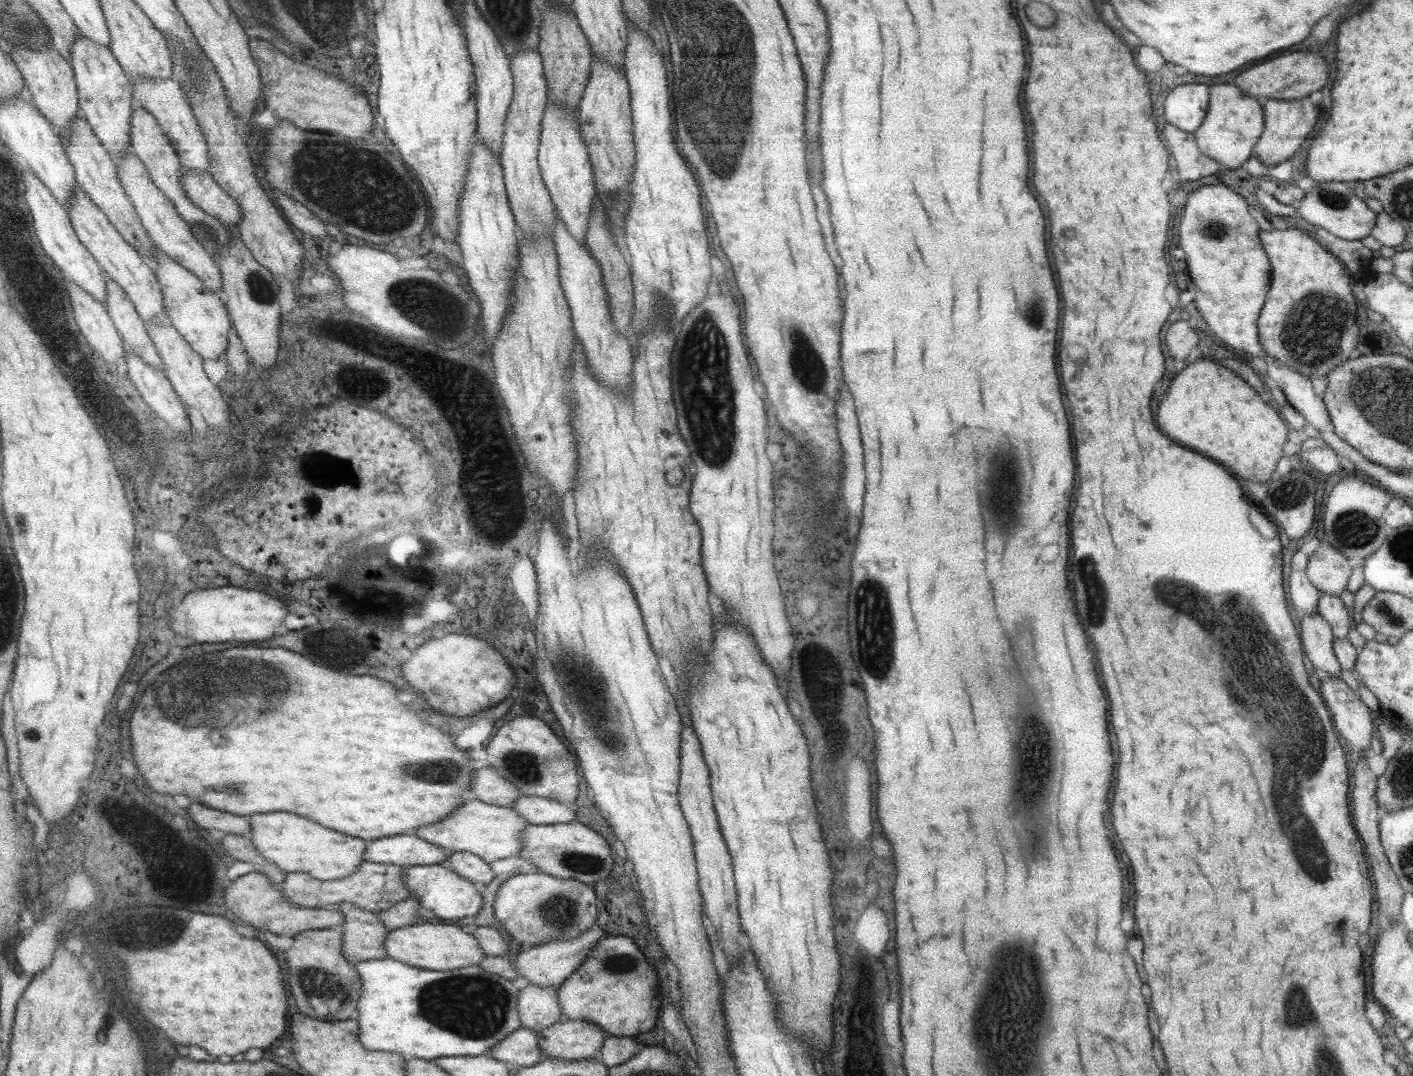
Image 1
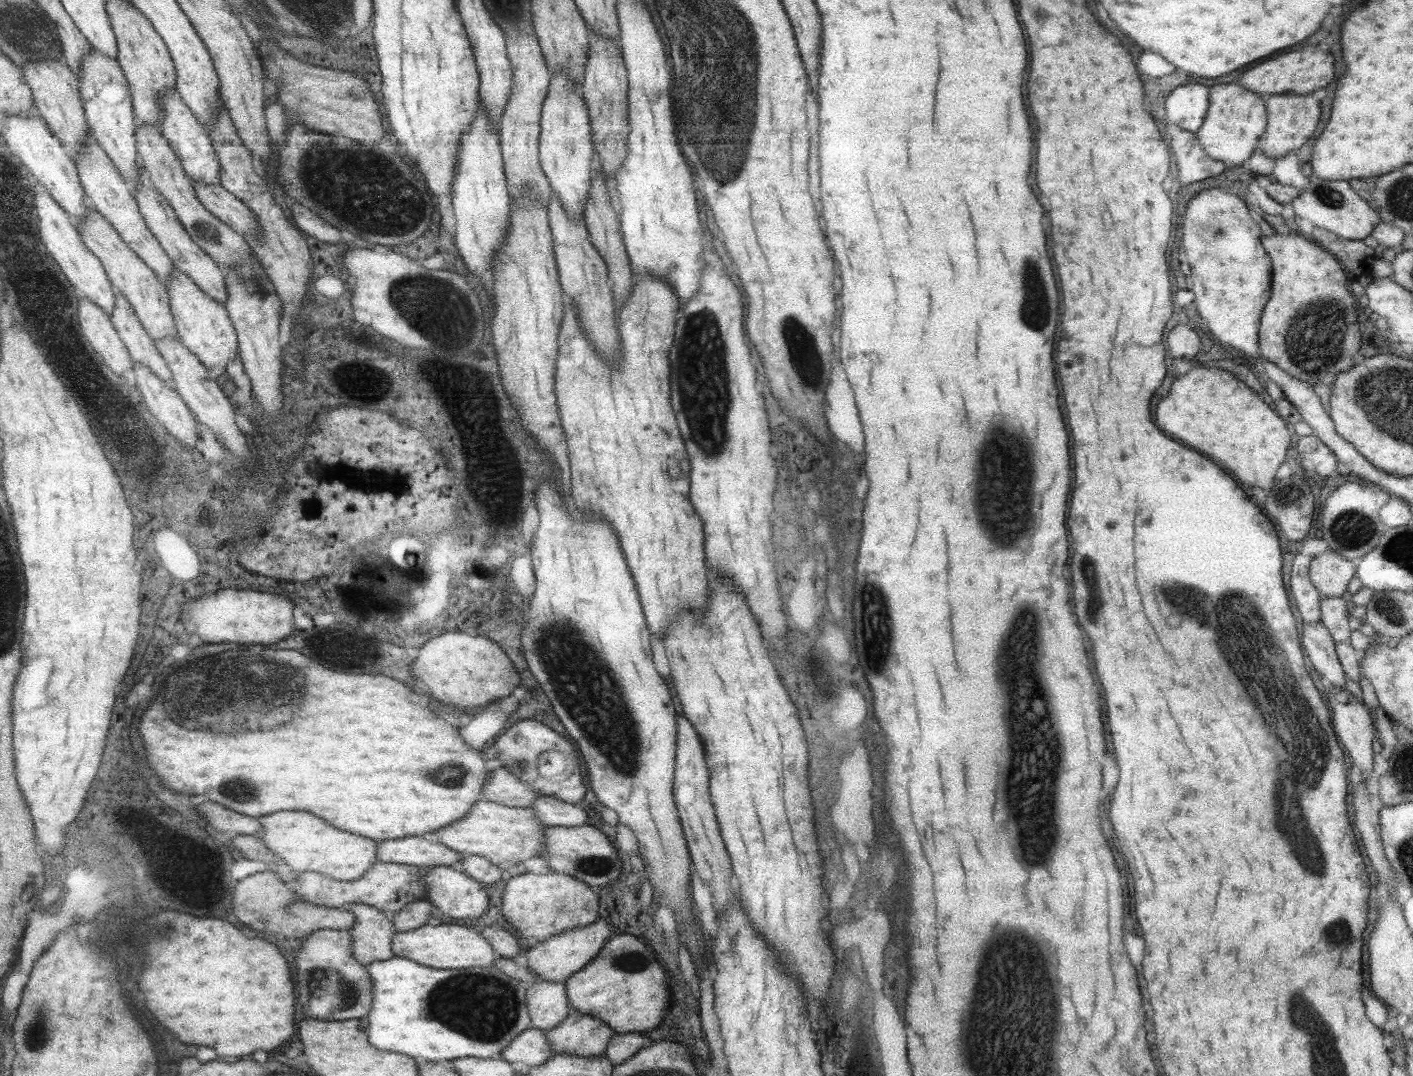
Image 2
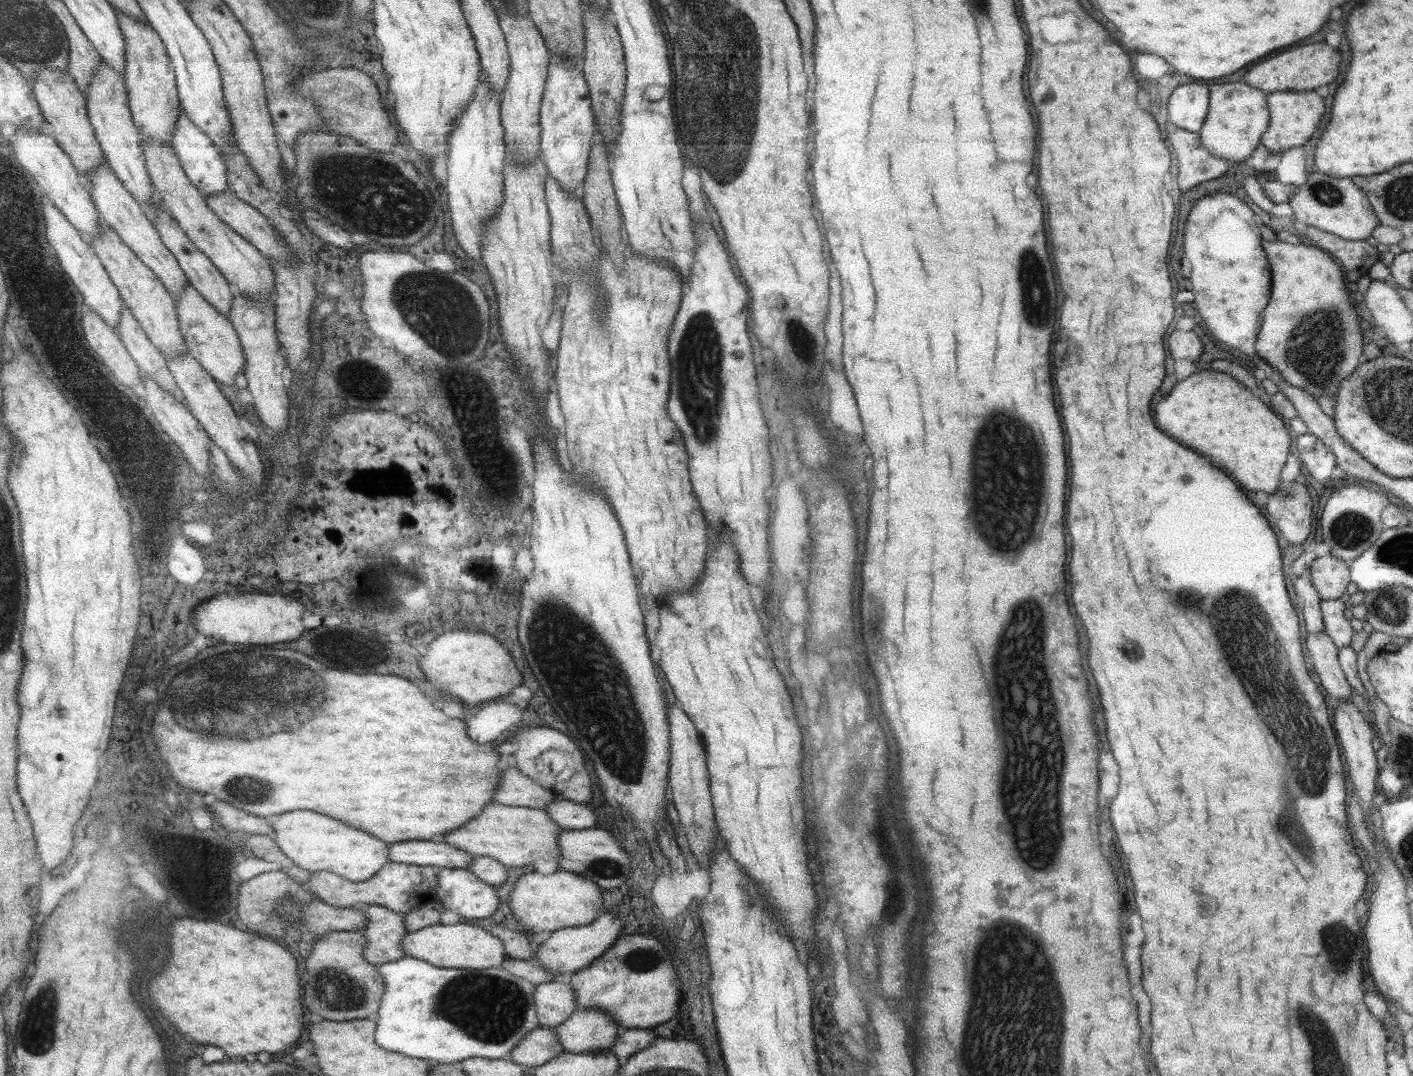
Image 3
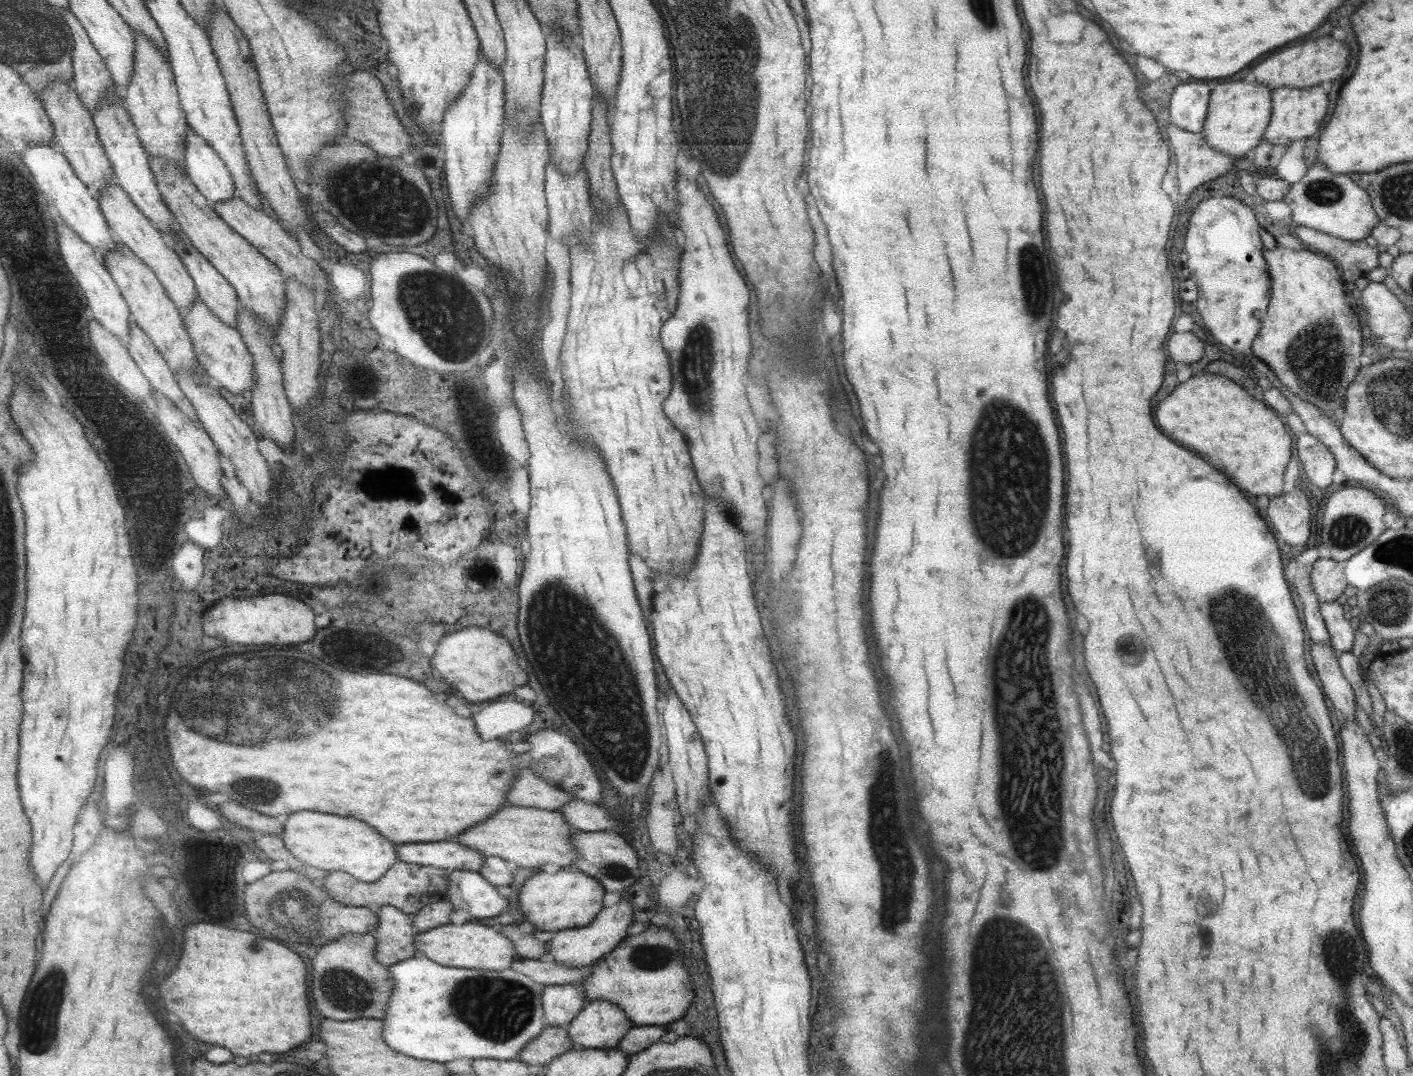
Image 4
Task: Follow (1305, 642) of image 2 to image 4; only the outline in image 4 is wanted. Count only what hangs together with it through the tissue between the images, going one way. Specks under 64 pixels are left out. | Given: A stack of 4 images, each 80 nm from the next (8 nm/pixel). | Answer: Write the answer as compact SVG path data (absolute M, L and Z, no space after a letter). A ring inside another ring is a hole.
M1312 642L1309 654L1327 701L1331 702L1340 719L1354 719L1356 701L1353 689L1341 672L1333 647L1330 643Z

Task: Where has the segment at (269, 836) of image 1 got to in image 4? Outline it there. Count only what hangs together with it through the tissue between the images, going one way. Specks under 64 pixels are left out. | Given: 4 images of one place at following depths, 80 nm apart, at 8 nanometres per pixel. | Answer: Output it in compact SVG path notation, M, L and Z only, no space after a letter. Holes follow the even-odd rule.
M302 810L282 818L282 829L280 838L284 847L297 860L319 870L345 872L361 882L377 880L397 861L395 843L383 839L374 828L355 818Z

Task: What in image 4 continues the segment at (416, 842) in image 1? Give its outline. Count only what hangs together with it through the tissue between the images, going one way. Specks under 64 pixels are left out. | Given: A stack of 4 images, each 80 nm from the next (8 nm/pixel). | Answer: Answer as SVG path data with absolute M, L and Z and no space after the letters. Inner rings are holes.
M454 840L395 844L396 860L433 868L477 871L485 856Z

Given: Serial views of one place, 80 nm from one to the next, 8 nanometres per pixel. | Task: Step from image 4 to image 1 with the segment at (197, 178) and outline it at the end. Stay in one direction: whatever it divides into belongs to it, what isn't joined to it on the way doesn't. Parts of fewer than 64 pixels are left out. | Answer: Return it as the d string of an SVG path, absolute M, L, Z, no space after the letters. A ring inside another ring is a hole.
M144 79L132 80L134 88L134 100L136 105L146 108L162 124L163 132L166 133L174 148L177 150L178 159L185 169L206 172L210 161L207 152L206 139L202 135L193 110L186 100L185 93L178 81L173 79Z

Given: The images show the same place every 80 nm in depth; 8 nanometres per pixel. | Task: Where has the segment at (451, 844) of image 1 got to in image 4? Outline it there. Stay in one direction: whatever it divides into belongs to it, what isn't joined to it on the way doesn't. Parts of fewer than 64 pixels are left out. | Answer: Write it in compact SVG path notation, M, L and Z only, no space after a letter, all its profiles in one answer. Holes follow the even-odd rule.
M503 805L491 816L467 828L453 839L455 842L476 850L483 856L497 856L509 864L523 868L535 869L542 864L556 864L568 868L576 857L576 848L572 846L568 836L575 834L577 829L571 829L563 815L557 810L543 810L533 806L522 807Z

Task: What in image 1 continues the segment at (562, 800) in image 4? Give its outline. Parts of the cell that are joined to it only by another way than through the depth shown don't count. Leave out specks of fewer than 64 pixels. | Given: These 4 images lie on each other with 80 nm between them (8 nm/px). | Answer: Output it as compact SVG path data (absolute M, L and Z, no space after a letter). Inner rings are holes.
M491 768L473 770L473 778L471 778L469 786L477 800L493 806L510 807L514 800L522 794L519 794L518 790L504 778L493 772L494 770Z

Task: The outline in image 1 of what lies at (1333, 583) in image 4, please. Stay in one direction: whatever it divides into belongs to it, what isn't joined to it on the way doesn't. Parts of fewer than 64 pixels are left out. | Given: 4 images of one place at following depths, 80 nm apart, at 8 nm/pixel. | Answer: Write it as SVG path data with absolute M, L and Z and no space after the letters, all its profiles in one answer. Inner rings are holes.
M1321 541L1315 552L1308 556L1306 575L1320 592L1338 596L1346 588L1351 569L1352 560L1327 541Z

